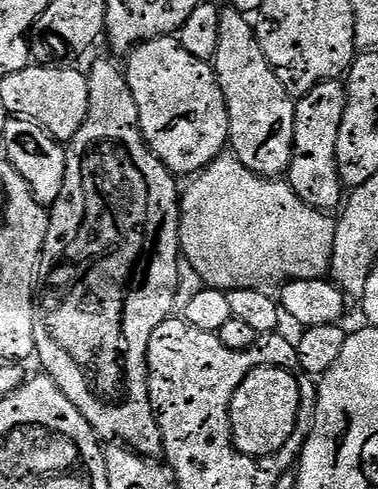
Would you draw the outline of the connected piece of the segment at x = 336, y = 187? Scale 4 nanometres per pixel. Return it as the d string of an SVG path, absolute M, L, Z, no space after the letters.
M340 79L324 80L297 100L293 160L289 164L287 182L298 198L312 208L337 210L342 207L343 185L337 172L337 143L348 101L348 87Z

